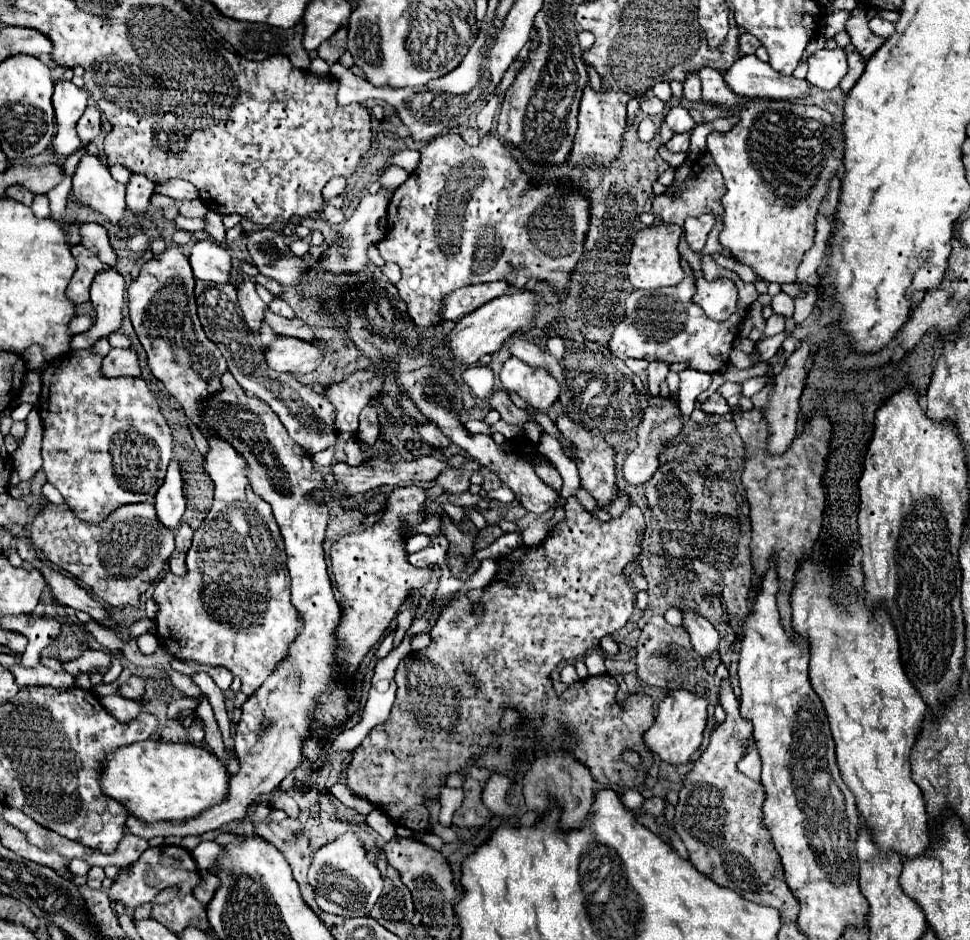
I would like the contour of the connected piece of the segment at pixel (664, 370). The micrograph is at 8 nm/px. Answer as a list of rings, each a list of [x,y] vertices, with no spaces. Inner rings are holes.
[[[651,361],[647,373],[649,373],[649,391],[651,393],[659,393],[659,385],[667,377],[669,365],[665,361]]]

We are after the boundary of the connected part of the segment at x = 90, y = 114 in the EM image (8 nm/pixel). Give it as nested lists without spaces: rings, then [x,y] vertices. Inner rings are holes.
[[[89,105],[77,123],[77,133],[83,143],[93,141],[101,131],[101,111],[97,105]]]

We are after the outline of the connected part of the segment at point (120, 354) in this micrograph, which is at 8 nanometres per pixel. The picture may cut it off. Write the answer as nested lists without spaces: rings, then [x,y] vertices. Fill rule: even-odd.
[[[111,349],[109,355],[103,359],[101,373],[105,377],[121,377],[121,375],[139,377],[141,367],[137,353],[133,349]]]

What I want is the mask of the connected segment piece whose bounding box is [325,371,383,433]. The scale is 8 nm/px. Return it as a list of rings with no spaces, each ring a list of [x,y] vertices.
[[[355,371],[347,379],[331,385],[325,391],[325,397],[337,409],[335,427],[339,433],[355,431],[361,409],[369,403],[365,389],[373,389],[373,395],[383,389],[383,377],[377,371]]]

